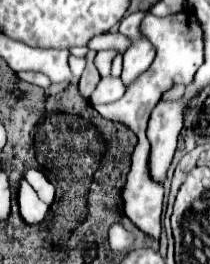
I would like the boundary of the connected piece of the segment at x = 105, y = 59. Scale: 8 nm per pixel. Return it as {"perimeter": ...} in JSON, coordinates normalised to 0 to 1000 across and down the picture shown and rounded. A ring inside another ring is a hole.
{"perimeter":[[[533,186],[533,193],[467,193],[467,201],[457,201],[448,246],[457,246],[457,261],[476,269],[476,292],[514,292],[514,284],[524,284],[533,223],[543,223],[562,201],[571,201],[571,193],[552,193],[552,186]]]}

